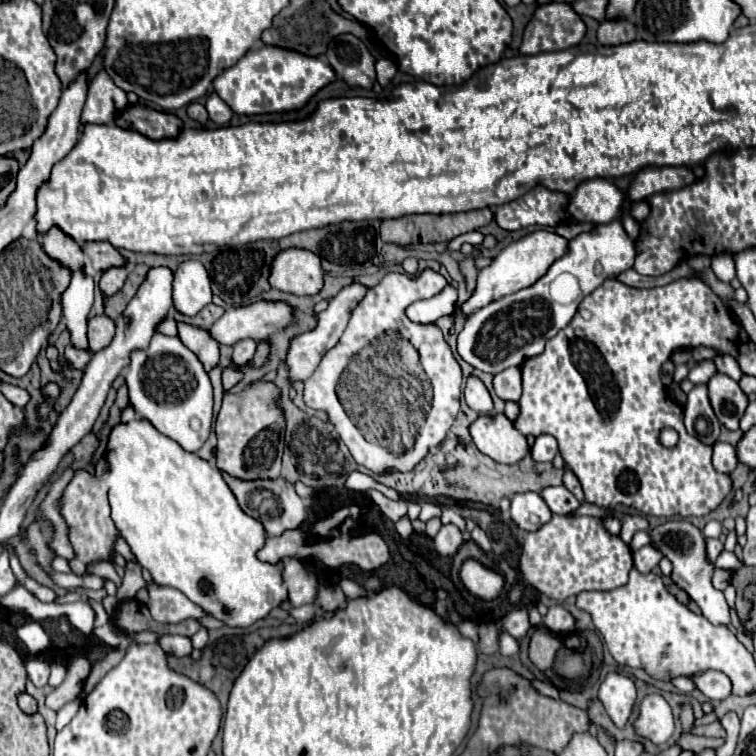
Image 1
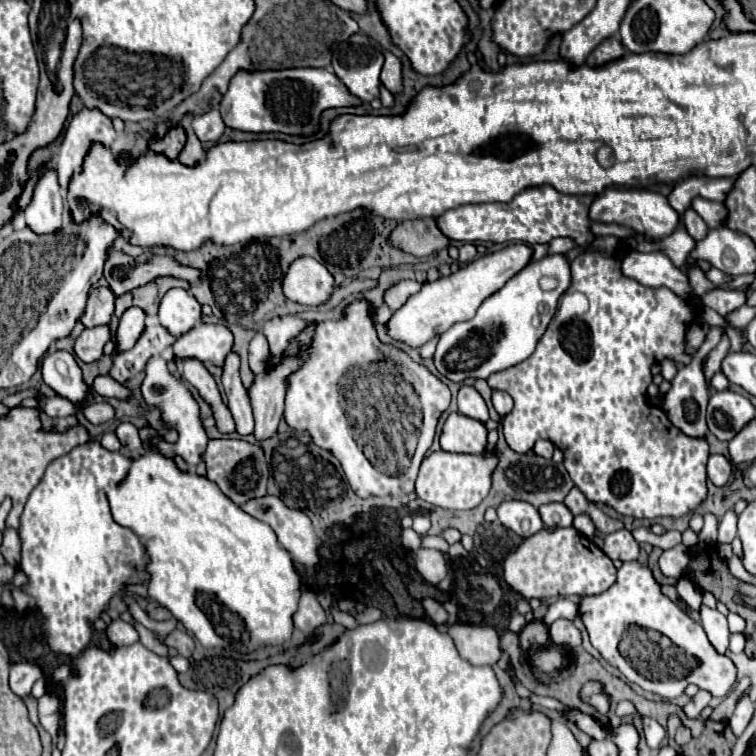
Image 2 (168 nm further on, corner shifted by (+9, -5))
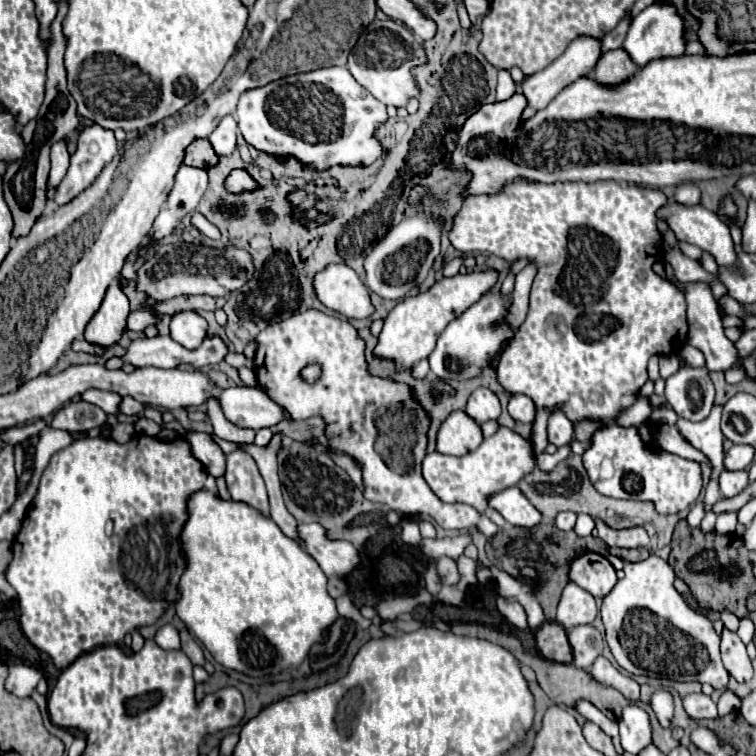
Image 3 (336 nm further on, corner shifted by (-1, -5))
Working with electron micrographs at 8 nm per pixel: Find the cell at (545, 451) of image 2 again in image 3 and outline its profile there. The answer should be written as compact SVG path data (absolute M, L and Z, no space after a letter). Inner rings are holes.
M556 411L548 421L548 441L560 449L568 445L572 437L574 437L572 423L566 419L566 415L562 415L562 411Z

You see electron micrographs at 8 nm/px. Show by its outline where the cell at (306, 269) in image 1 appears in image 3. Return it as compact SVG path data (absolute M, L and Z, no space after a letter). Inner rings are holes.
M328 265L314 275L316 299L348 319L364 319L374 313L370 289L346 265Z

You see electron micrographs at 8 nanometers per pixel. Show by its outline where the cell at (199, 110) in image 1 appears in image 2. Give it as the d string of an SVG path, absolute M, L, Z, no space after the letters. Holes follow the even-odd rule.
M186 129L186 135L188 135L188 141L186 141L186 147L182 149L178 161L184 163L186 167L194 167L196 163L202 163L204 149L202 149L202 143L198 141L198 137L192 133L192 129Z

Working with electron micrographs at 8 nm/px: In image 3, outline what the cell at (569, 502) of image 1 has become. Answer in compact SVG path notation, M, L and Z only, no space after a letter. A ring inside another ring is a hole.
M562 511L556 515L556 525L562 531L570 531L574 527L574 523L576 523L576 513L572 513L572 511Z

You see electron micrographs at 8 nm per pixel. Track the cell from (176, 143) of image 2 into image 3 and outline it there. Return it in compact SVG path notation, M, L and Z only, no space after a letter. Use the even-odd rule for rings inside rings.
M194 139L188 147L186 147L186 155L184 155L184 163L192 165L192 167L210 167L218 163L218 155L214 153L214 149L210 147L208 139Z

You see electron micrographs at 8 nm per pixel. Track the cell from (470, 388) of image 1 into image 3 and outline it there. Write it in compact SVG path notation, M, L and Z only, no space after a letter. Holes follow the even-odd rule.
M478 387L470 395L470 399L468 399L466 413L474 421L478 421L478 423L484 423L484 421L490 421L490 419L498 419L498 415L500 415L500 401L498 401L498 397L490 389Z

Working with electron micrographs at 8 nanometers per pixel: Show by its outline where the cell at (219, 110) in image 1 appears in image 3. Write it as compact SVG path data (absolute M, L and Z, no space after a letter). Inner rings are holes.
M226 115L218 127L210 133L208 141L214 147L214 151L218 155L230 155L236 147L236 137L238 137L238 127L236 127L236 119L232 115Z

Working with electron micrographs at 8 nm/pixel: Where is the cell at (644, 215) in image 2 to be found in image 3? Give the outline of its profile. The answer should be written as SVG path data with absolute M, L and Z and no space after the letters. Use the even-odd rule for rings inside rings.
M676 201L672 203L666 203L662 205L658 211L656 211L656 217L660 221L664 221L676 235L678 241L686 241L690 245L696 245L700 247L702 251L708 251L714 255L716 263L718 265L734 265L736 261L736 253L734 253L734 243L732 243L732 237L730 237L730 229L708 209L704 209L702 205L694 205L694 207L688 207L688 205L680 205Z

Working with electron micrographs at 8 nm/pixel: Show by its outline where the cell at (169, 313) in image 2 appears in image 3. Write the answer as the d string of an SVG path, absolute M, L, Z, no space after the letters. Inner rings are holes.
M180 311L170 321L170 335L180 345L194 349L206 335L206 319L196 311Z

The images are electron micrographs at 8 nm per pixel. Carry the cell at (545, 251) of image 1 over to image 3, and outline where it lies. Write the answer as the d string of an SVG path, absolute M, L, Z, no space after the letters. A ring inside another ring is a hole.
M494 269L470 271L464 275L458 273L454 277L442 277L428 291L400 301L384 319L384 329L378 335L378 345L374 353L394 359L398 369L408 369L420 359L426 359L434 351L436 339L446 329L446 325L454 321L458 315L462 315L468 307L478 303L478 299L484 293L488 293L496 285L496 281L498 271Z

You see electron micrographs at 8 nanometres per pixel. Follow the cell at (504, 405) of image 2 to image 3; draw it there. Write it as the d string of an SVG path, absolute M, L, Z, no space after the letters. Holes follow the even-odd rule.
M512 395L508 401L508 413L514 421L532 423L534 421L534 403L526 395Z

